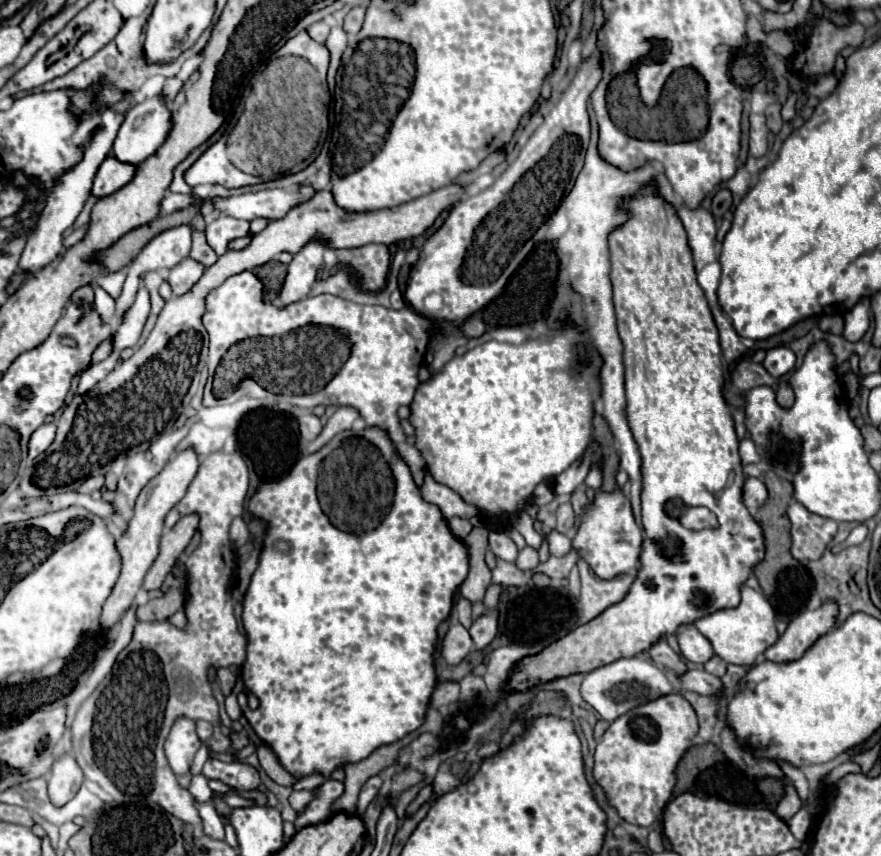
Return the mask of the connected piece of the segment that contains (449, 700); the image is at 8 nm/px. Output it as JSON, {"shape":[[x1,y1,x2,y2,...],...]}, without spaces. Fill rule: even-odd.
{"shape":[[438,682,438,688,434,690,432,694,432,700,430,700,430,708,434,710,446,710,444,706,450,706,454,702,458,702,458,696,460,696,460,684,458,682]]}

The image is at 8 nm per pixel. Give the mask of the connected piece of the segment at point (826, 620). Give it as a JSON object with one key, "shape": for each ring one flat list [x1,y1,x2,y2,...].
{"shape":[[826,600,820,608,806,610,802,616,796,616,778,642,764,652,764,656,772,662,798,660,818,640,818,636,834,628,836,612,836,602]]}

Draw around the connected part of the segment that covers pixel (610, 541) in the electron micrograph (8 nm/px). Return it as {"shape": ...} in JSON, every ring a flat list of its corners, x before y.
{"shape":[[622,488,612,492,598,490,594,500,580,514,580,526,572,538,572,548,584,558,590,568,604,580,614,578,620,572,632,572,640,562,640,548,644,530,636,524,630,500,622,494]]}

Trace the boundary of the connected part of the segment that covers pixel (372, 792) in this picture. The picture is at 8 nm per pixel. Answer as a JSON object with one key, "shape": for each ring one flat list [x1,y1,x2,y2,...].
{"shape":[[372,776,372,778,368,778,368,780,366,780,366,784,364,784,362,792,360,792,360,800,358,800,358,810,356,810,356,812,358,812,358,816,366,810,366,806,372,802,372,798,378,794,380,786,382,786,380,776]]}

